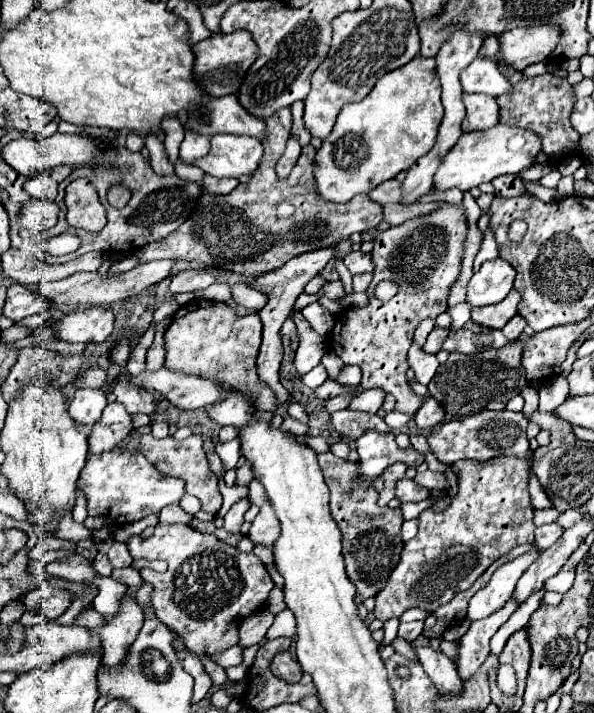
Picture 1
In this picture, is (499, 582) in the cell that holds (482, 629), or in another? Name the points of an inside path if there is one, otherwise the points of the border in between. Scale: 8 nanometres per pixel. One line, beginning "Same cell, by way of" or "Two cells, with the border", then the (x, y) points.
Two cells, with the border (473, 622), (495, 613), (513, 596)

